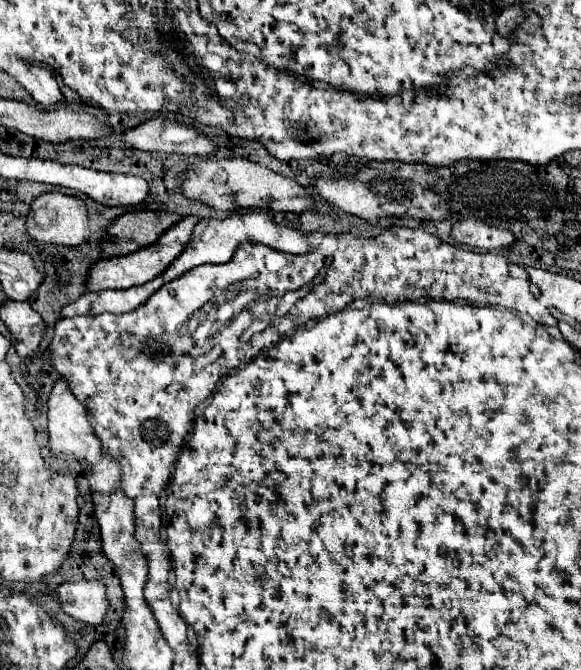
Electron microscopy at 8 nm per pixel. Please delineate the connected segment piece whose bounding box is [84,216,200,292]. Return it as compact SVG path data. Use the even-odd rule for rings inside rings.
M184 216L182 220L178 220L172 228L168 228L168 232L164 232L164 236L160 236L160 240L156 240L156 244L150 244L148 248L140 248L140 252L132 252L128 256L118 256L118 258L104 258L100 262L96 262L86 276L84 288L88 292L100 292L100 290L124 290L130 286L138 286L138 284L146 284L148 280L152 280L154 276L160 276L168 264L172 264L174 258L180 256L180 252L186 248L190 236L192 236L192 228L200 218L196 216Z

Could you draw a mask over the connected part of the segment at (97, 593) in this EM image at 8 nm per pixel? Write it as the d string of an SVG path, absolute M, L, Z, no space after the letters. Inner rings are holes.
M98 580L64 582L54 592L62 610L84 624L100 624L108 610L106 586Z

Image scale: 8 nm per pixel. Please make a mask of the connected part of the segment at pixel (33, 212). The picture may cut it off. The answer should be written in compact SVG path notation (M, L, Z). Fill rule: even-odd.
M44 192L30 204L26 230L38 242L78 246L78 244L86 242L88 236L90 236L84 202L80 198L76 198L76 196L68 196L68 194L62 194L62 192ZM44 218L48 220L48 226L44 226Z

